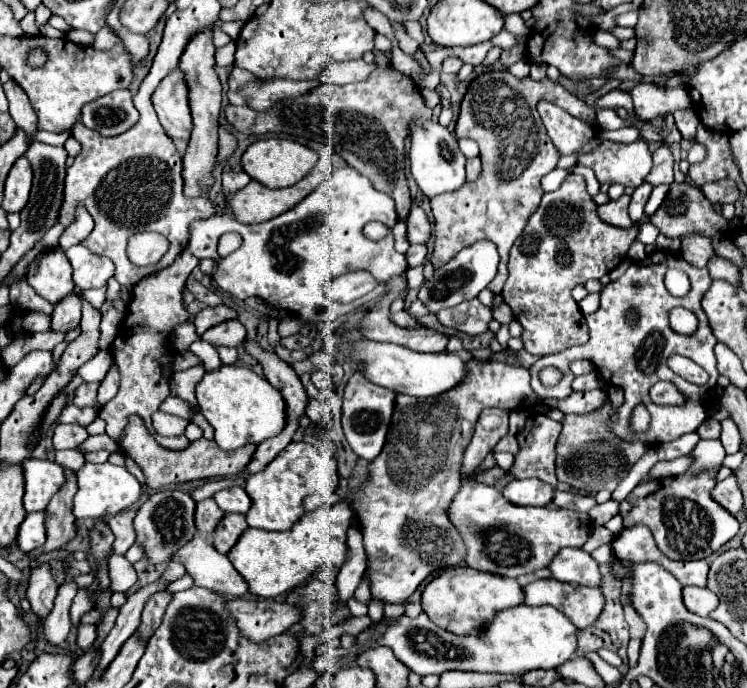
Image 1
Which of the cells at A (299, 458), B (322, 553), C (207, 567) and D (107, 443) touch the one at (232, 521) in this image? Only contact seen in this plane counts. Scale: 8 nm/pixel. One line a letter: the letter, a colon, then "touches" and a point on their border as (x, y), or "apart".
A: touches (246, 520)
B: touches (237, 541)
C: touches (216, 549)
D: apart

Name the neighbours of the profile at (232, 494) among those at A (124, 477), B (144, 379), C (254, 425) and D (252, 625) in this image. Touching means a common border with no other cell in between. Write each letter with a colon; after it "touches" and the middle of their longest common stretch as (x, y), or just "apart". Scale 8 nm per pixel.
A: apart
B: apart
C: apart
D: apart

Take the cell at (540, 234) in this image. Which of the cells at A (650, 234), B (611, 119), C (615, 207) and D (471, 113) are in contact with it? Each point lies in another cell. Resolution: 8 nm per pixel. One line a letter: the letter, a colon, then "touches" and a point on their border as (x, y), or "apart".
A: touches (638, 231)
B: apart
C: touches (611, 223)
D: touches (515, 240)

